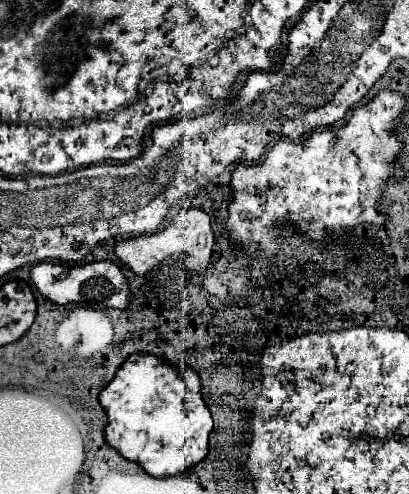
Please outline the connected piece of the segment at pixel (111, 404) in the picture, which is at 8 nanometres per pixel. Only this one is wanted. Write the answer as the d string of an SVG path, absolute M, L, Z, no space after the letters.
M131 354L99 394L107 414L105 442L155 478L175 476L193 468L207 456L209 434L213 430L209 408L205 408L199 390L199 376L191 368L181 376L155 354Z

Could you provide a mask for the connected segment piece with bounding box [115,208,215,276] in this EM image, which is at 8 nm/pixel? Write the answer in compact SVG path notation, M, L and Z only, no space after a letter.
M185 208L173 218L173 222L165 230L149 234L149 236L135 236L135 238L127 238L127 240L117 242L115 256L119 258L119 262L123 262L127 268L131 268L139 276L149 272L163 258L173 256L173 254L185 254L190 270L203 270L209 264L213 242L215 242L215 238L211 232L209 214L203 212L201 208Z

